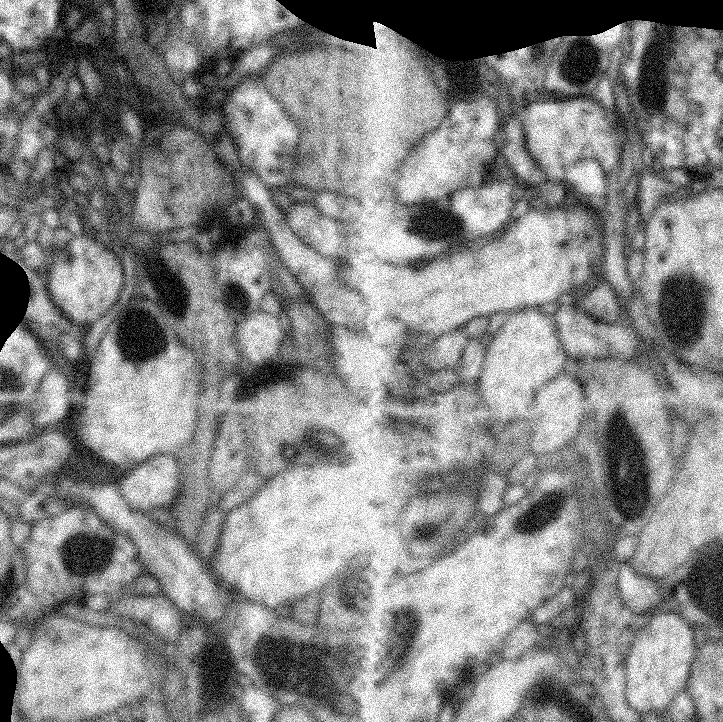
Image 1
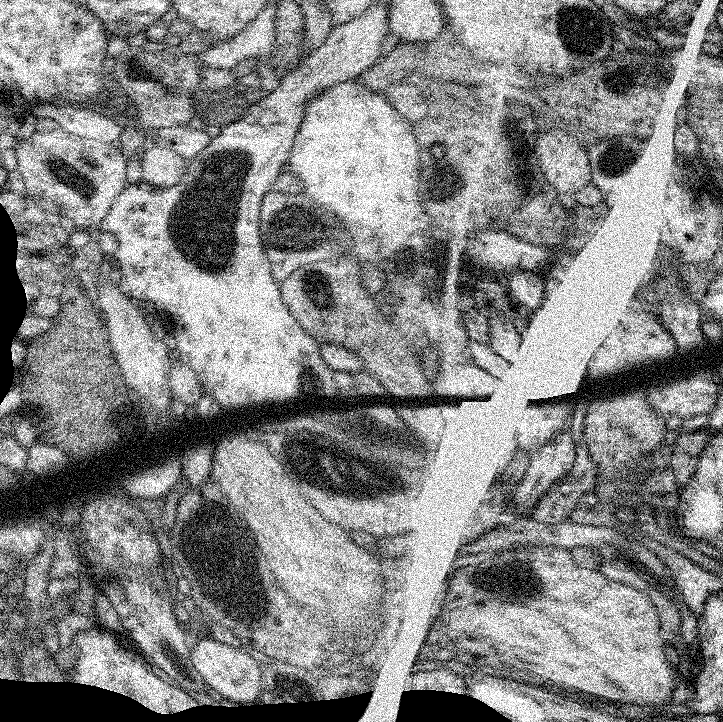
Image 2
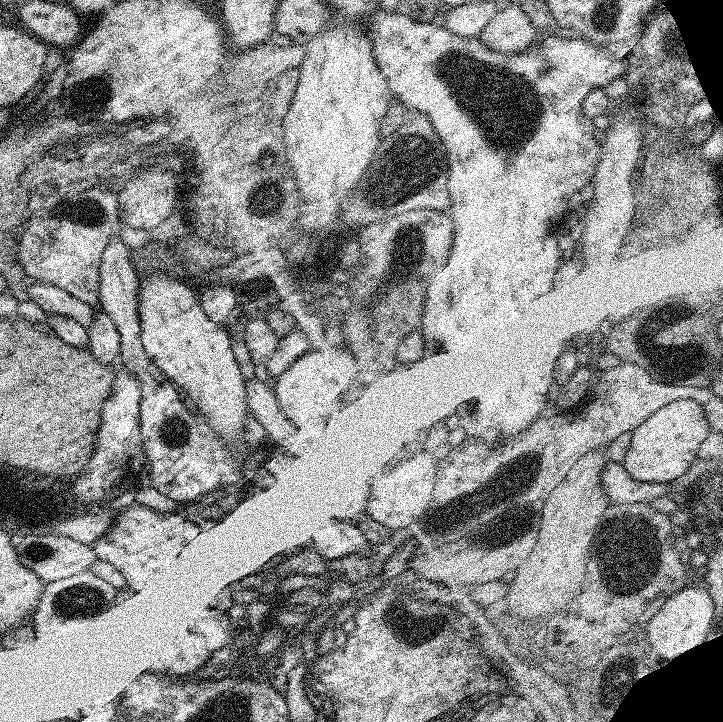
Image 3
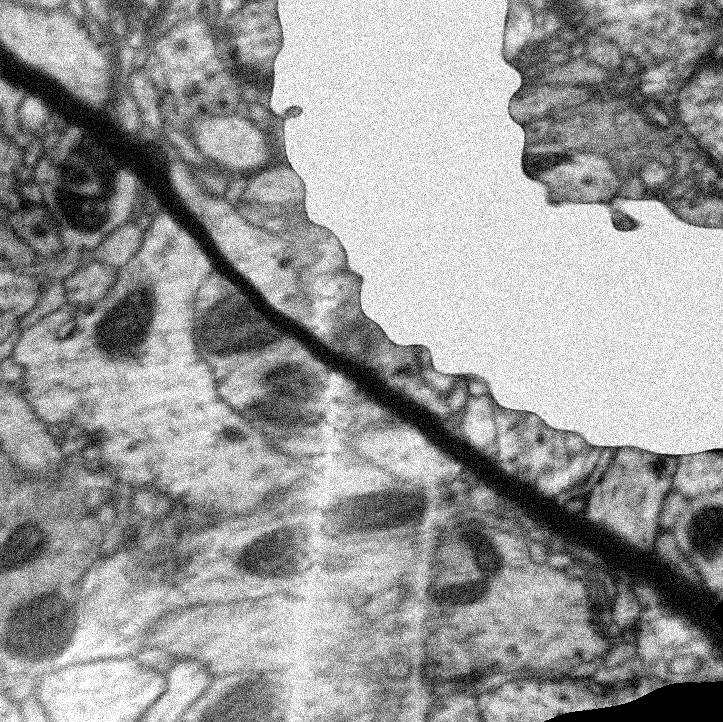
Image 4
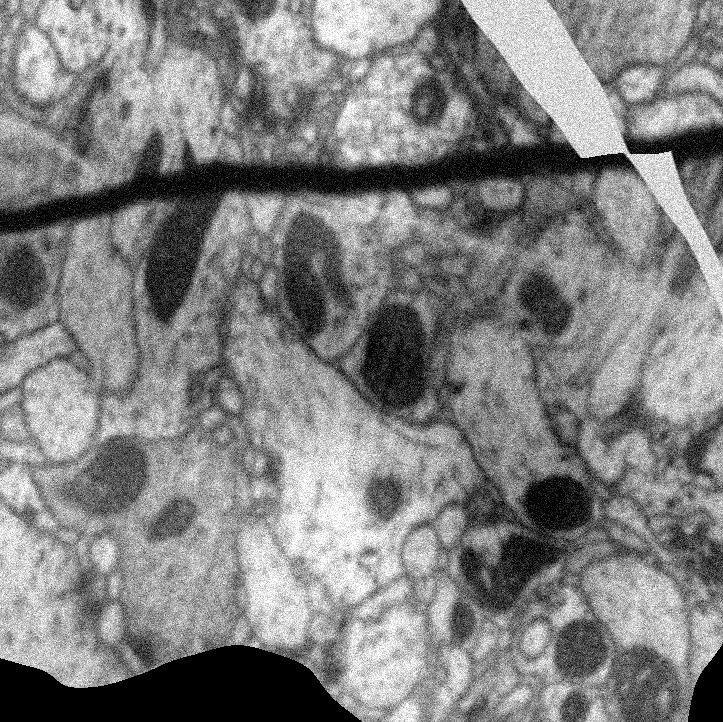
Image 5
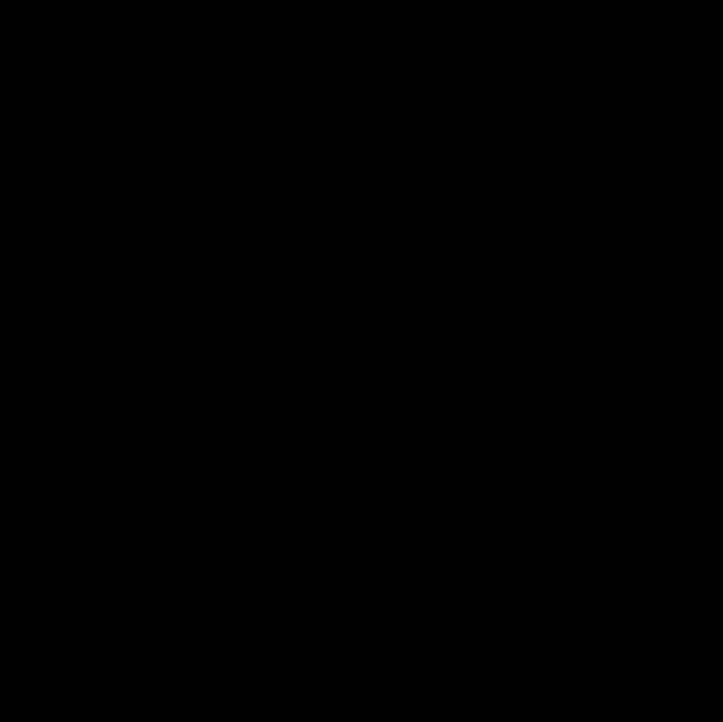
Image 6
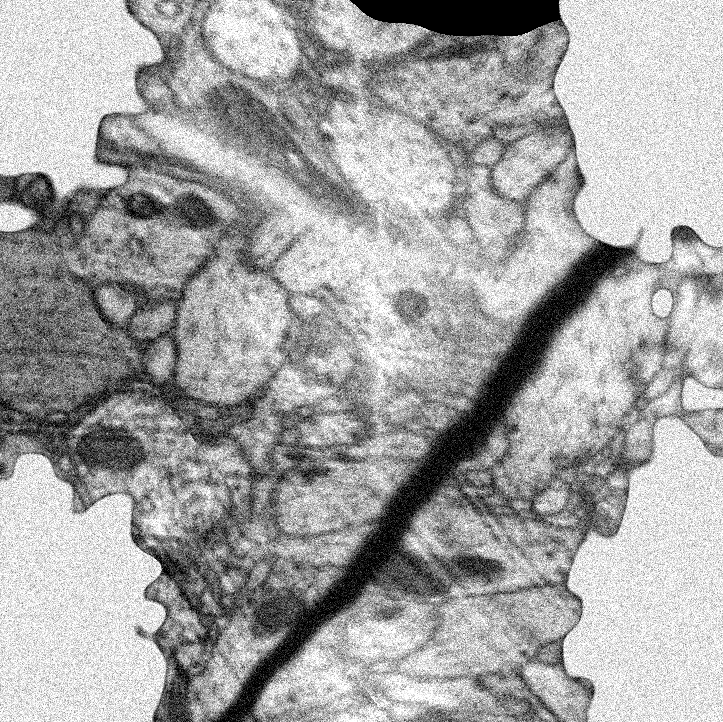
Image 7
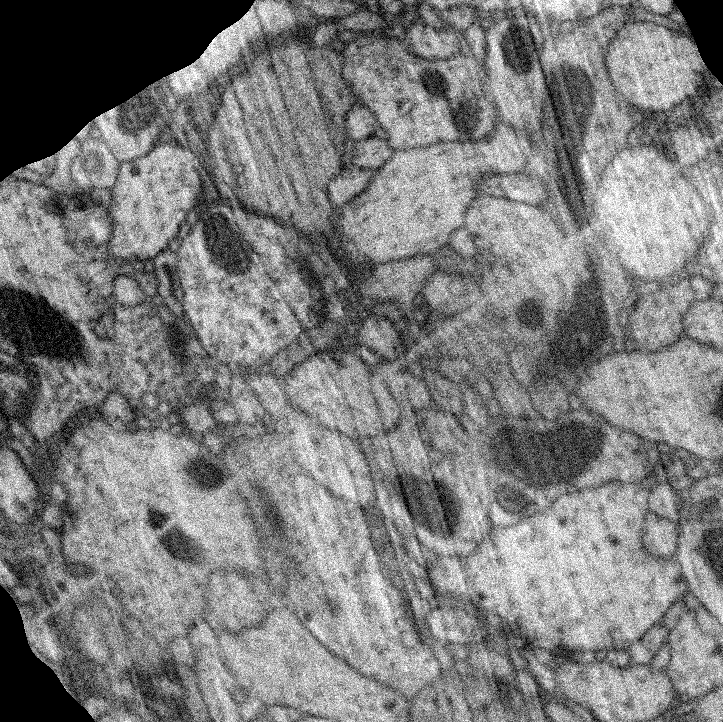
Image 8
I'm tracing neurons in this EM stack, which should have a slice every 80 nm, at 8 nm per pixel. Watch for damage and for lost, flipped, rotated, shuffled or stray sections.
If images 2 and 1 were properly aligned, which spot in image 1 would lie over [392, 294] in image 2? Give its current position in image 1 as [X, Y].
[432, 462]

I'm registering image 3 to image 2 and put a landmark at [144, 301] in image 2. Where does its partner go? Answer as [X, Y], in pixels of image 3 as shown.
[582, 186]

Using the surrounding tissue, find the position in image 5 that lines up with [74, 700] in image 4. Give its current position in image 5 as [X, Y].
[60, 419]

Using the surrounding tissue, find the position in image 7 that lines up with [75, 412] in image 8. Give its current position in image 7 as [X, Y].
[180, 698]

